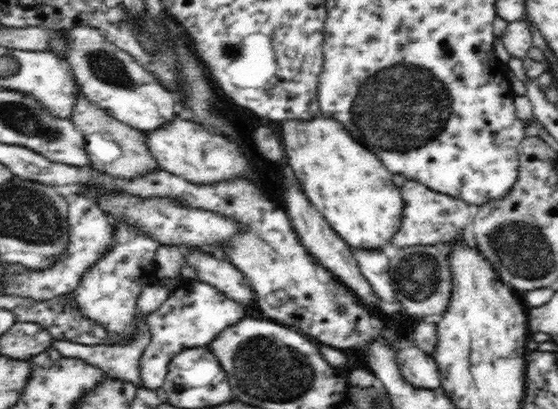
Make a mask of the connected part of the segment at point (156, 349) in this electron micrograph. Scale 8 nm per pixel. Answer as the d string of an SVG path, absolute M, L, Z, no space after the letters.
M185 280L153 313L146 315L151 341L141 355L140 377L143 388L153 391L165 383L167 365L182 350L209 347L225 329L245 317L245 305L227 297L213 284Z

